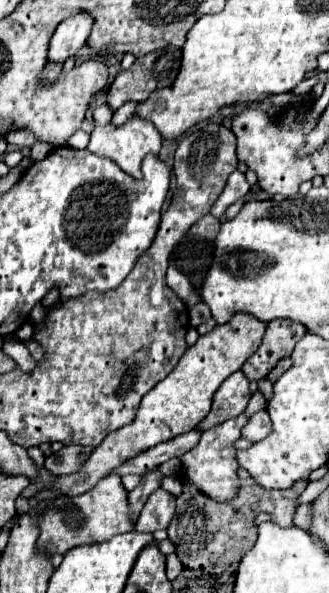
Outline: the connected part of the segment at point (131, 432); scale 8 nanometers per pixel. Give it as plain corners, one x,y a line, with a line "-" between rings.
235,314
229,322
217,324
211,332
199,336
199,340
185,350
177,366
163,378
153,390
149,390
143,400
141,408
137,412
137,418
133,424
127,424
125,428
119,428
117,432
109,434
103,444
99,444
89,460
83,464
83,468
69,476
59,476
57,480
57,496
77,496
87,490
91,490
105,474
109,474
113,468
117,468
127,458
133,458
135,454
171,440
179,434
185,434
193,430
211,410
213,394
219,390
219,386
225,382
227,376
237,372
243,362
259,348
261,338
265,332
265,324
253,318
250,314

